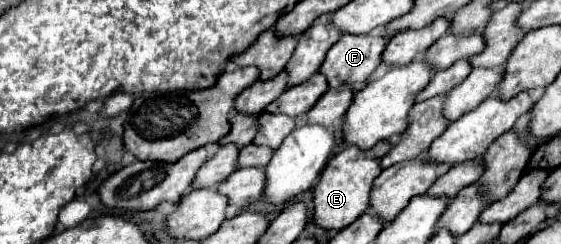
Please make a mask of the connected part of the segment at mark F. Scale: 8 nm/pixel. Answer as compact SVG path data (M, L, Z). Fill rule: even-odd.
M342 34L342 38L328 50L320 72L326 76L330 88L364 82L380 64L384 46L384 36Z

